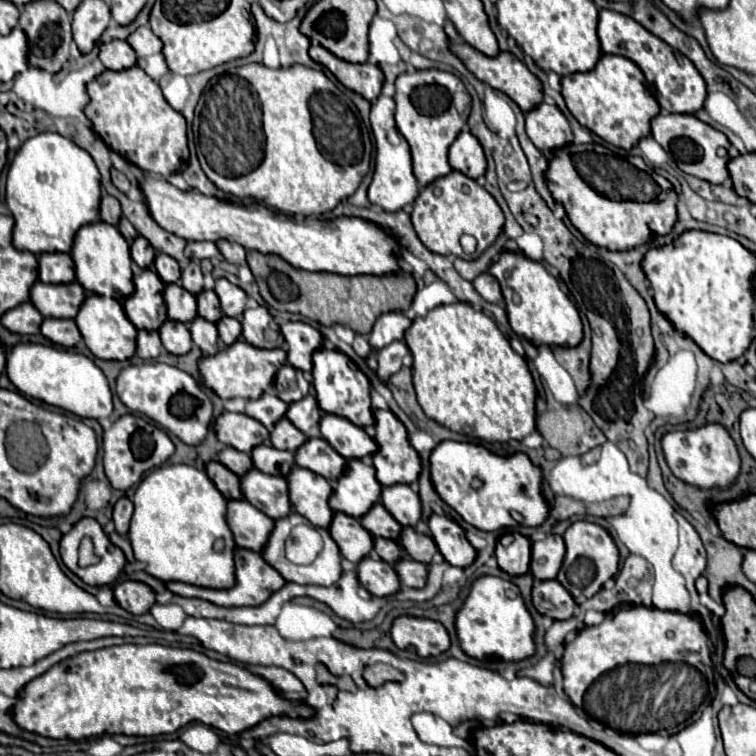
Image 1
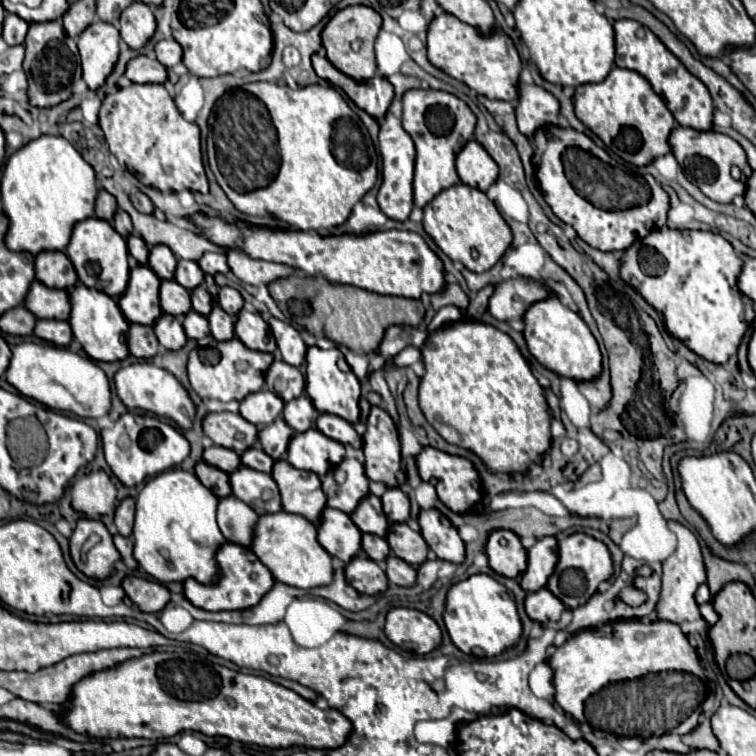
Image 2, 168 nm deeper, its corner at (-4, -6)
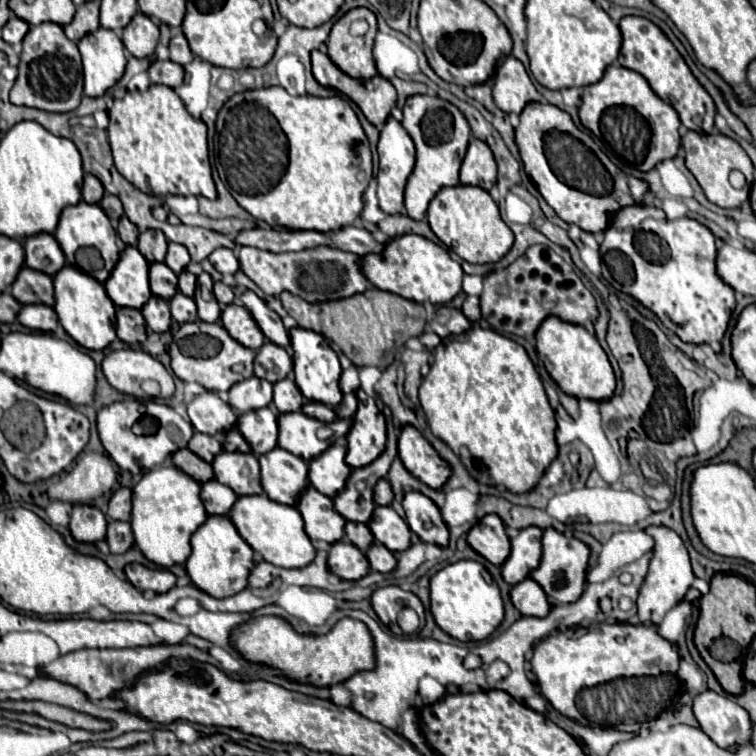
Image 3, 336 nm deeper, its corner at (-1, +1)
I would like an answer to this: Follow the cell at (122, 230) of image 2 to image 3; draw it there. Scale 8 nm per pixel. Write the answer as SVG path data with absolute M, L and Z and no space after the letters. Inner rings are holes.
M104 194L104 198L100 200L100 208L106 212L106 216L112 220L114 226L118 224L120 216L124 214L122 212L122 202L116 196L112 196L112 194Z

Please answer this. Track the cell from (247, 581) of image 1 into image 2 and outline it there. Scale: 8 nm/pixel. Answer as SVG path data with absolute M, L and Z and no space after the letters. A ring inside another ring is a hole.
M225 543L217 553L219 563L219 581L215 585L201 585L195 579L187 579L183 583L185 597L199 609L205 611L243 611L255 607L275 585L271 571L253 555L249 547L241 547L235 543Z

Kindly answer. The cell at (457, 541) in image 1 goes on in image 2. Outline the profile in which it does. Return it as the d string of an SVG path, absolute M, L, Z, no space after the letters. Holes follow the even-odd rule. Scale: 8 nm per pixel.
M427 509L419 513L421 535L429 549L437 553L439 559L461 565L465 561L465 543L453 523L437 509Z

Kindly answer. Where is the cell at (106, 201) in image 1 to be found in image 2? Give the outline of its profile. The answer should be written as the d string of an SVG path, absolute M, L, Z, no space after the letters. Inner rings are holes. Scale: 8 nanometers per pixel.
M99 191L97 195L97 203L95 203L95 215L99 219L105 219L107 223L113 223L113 217L117 213L117 201L111 193L107 191Z

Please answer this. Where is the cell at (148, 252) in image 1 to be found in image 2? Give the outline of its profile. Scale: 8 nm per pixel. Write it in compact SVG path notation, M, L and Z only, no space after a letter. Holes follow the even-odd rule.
M131 235L131 237L127 239L127 247L129 247L129 253L137 259L139 265L147 265L149 247L147 247L147 243L145 243L139 235Z

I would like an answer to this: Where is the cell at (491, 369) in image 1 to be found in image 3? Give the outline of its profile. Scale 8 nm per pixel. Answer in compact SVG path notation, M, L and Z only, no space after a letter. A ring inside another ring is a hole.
M474 326L460 336L442 340L434 350L430 374L420 386L420 404L432 434L446 442L470 476L484 486L504 486L514 494L526 494L538 486L542 474L558 456L554 410L532 360L520 344L494 330Z

